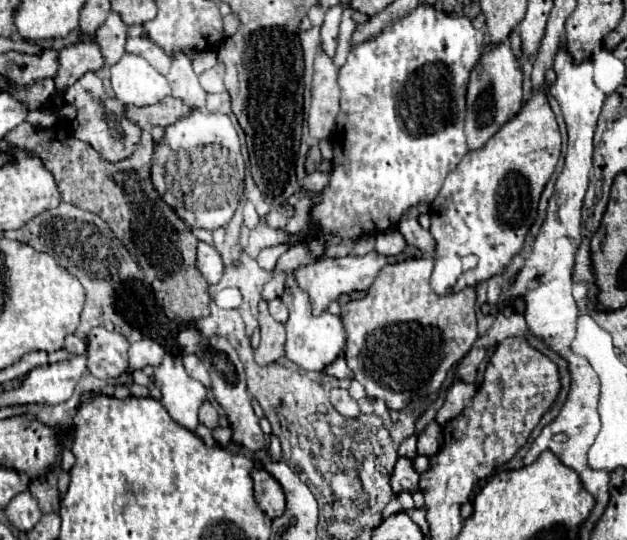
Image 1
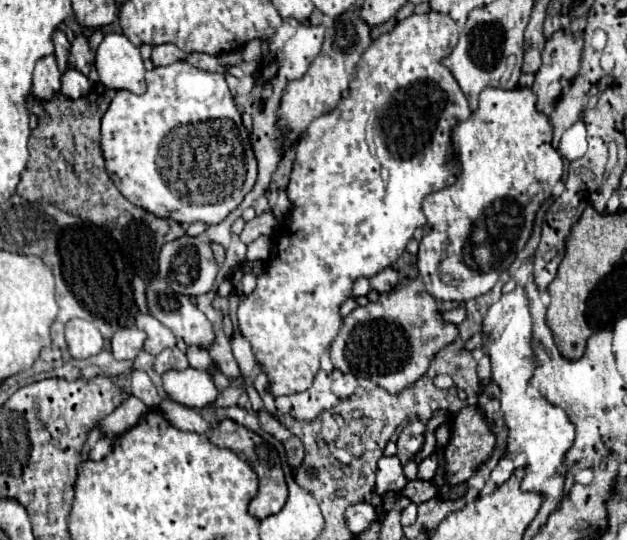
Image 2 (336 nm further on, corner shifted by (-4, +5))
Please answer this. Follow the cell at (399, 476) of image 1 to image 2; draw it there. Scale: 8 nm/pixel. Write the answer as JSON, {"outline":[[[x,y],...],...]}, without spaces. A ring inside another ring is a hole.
{"outline":[[[396,456],[390,458],[380,458],[378,460],[378,470],[376,470],[376,486],[374,492],[380,496],[386,490],[400,490],[406,486],[406,478],[400,466],[400,460]]]}

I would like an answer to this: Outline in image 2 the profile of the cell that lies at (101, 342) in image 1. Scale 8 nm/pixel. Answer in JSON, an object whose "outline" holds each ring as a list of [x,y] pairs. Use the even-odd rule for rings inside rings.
{"outline":[[[72,318],[66,322],[64,328],[64,336],[66,336],[66,344],[68,344],[68,354],[76,360],[84,360],[90,358],[94,354],[98,354],[104,346],[104,338],[100,334],[100,330],[82,318]]]}

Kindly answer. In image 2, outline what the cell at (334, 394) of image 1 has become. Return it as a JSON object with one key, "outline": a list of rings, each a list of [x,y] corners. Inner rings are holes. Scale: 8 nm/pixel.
{"outline":[[[334,374],[334,384],[332,384],[332,392],[340,398],[348,398],[354,394],[354,390],[358,388],[358,380],[354,374]]]}

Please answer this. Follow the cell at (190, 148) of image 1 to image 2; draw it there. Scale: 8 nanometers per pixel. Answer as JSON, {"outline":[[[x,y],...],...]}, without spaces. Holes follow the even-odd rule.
{"outline":[[[180,60],[168,66],[154,66],[146,72],[148,90],[138,96],[118,90],[102,116],[102,154],[106,172],[124,198],[132,204],[180,224],[220,224],[244,198],[244,124],[224,74],[204,72]]]}

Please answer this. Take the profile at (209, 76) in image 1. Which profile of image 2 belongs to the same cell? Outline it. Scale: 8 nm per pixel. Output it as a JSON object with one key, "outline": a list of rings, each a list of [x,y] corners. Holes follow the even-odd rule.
{"outline":[[[160,44],[160,46],[152,48],[154,66],[168,66],[168,64],[178,62],[178,60],[186,60],[186,54],[172,44]]]}

